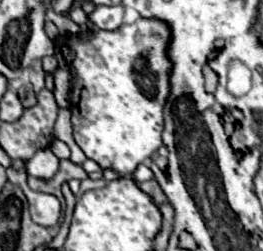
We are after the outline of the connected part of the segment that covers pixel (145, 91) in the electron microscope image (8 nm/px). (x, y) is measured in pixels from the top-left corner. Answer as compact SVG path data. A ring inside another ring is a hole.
M137 19L135 23L121 25L115 31L93 29L85 41L79 37L67 37L67 41L75 51L75 61L71 65L73 87L69 95L73 137L83 153L99 163L101 169L111 169L119 175L133 175L137 165L161 147L163 103L167 99L167 59L163 59L167 27L163 27L163 23L155 23L155 19Z

